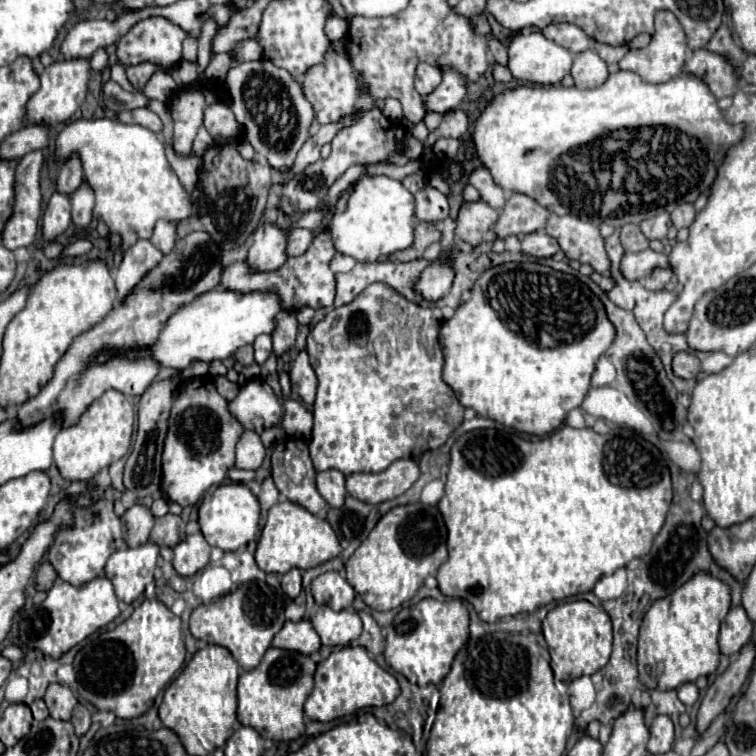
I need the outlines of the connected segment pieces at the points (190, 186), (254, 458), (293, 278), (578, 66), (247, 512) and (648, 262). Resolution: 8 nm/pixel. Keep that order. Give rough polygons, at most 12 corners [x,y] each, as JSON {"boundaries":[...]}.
{"boundaries":[[[166,144],[166,156],[188,194],[194,192],[200,160],[178,158]],[[244,432],[236,444],[236,468],[258,470],[266,458],[260,436]],[[328,232],[276,272],[224,266],[220,286],[278,294],[288,312],[332,306]],[[594,50],[574,58],[576,88],[602,86],[606,62]],[[244,484],[202,498],[210,546],[238,550],[258,532],[260,506]],[[650,248],[624,254],[620,272],[640,280],[656,268],[668,268],[668,258]]]}

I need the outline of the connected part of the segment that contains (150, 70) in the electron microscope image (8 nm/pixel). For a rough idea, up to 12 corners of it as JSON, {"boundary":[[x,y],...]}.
{"boundary":[[152,62],[126,66],[134,86],[144,88],[150,76],[164,68]]}

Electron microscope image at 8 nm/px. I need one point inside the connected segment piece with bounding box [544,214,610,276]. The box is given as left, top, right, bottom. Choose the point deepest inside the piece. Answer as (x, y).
(580, 240)

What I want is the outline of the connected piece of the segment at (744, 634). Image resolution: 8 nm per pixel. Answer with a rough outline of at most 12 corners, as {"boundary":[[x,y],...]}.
{"boundary":[[742,606],[730,610],[720,626],[720,652],[740,652],[754,626]]}

